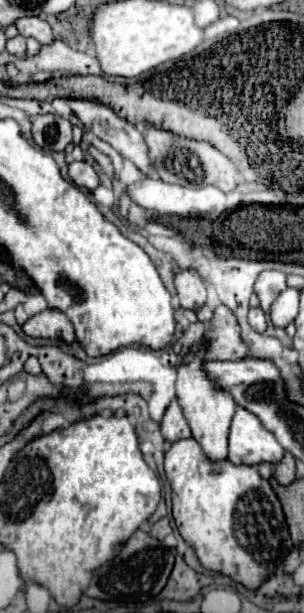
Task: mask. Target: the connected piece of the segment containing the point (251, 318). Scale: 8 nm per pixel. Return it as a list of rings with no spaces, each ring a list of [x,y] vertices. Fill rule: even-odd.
[[[250,308],[250,312],[248,312],[248,324],[256,332],[264,332],[266,330],[266,318],[264,318],[262,308]]]

